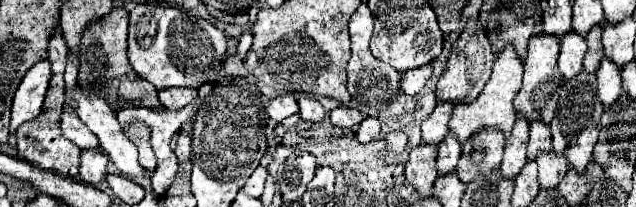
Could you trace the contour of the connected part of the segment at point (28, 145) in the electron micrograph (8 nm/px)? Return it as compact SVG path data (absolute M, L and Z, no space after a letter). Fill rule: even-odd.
M56 27L52 31L50 43L48 43L48 61L50 61L50 67L52 67L52 77L50 77L50 87L46 91L46 99L44 99L44 105L42 105L42 113L38 115L38 119L18 127L18 131L16 131L16 137L18 137L16 149L18 149L18 155L28 159L30 163L34 163L34 165L38 165L42 169L58 171L58 175L62 175L62 177L74 178L79 172L81 150L78 145L64 139L64 135L60 131L60 125L58 125L58 119L60 119L62 107L64 107L66 57L68 57L68 47L66 47L66 41L62 39L62 29Z

